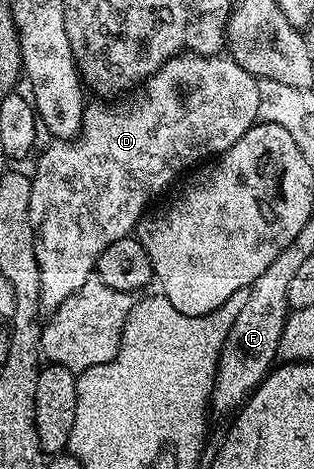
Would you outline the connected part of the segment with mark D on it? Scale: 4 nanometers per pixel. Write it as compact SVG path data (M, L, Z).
M186 51L165 62L148 81L144 82L143 89L149 92L149 97L139 98L134 105L129 105L126 109L104 109L101 105L90 104L83 115L81 131L73 140L58 141L53 139L48 142L50 145L42 151L41 158L37 161L37 170L32 170L31 173L31 203L29 204L29 222L33 228L35 259L39 263L39 297L41 308L46 314L50 315L56 312L65 299L75 295L75 291L79 291L83 287L83 283L87 283L90 277L94 276L99 255L103 255L105 248L111 243L115 243L115 239L123 239L136 230L138 221L145 216L150 206L158 200L156 197L165 188L168 190L182 174L200 166L206 159L213 159L225 153L236 141L243 139L243 135L251 126L258 124L259 87L257 83L258 78L243 71L243 67L239 67L228 56L201 57L197 53Z

